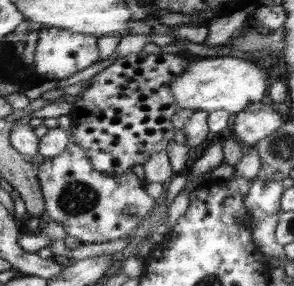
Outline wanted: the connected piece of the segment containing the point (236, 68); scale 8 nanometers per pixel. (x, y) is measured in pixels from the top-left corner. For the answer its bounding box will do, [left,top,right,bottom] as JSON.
[171,52,268,114]

